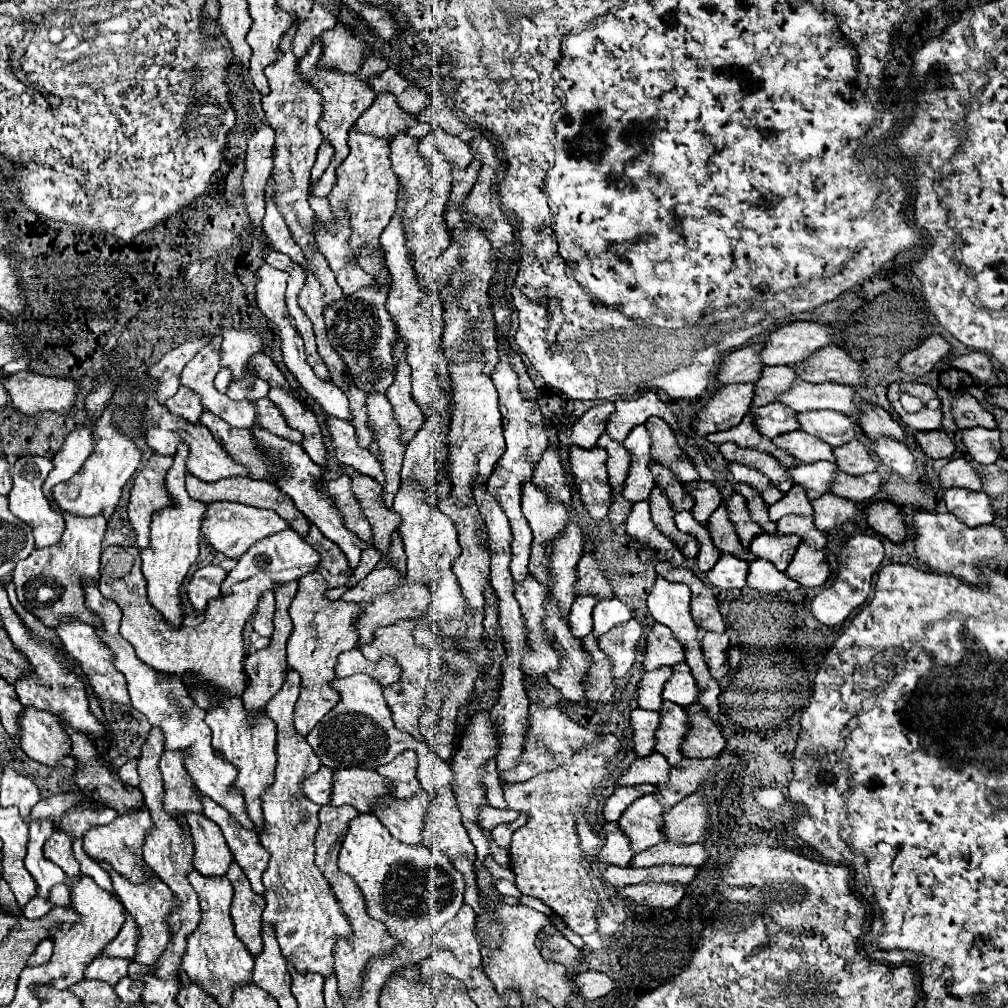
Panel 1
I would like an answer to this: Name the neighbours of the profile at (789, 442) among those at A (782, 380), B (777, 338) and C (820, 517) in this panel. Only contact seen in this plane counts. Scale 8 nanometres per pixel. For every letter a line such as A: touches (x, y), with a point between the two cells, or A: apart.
A: apart
B: apart
C: apart

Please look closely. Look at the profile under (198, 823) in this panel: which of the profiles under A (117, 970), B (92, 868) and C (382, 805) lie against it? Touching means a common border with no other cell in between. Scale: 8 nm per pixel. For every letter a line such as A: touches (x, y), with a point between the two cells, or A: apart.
A: apart
B: apart
C: apart

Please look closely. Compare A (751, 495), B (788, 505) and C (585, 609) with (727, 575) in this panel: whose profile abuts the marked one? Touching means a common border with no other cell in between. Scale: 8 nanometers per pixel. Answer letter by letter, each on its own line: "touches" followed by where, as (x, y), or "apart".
A: apart
B: apart
C: apart

